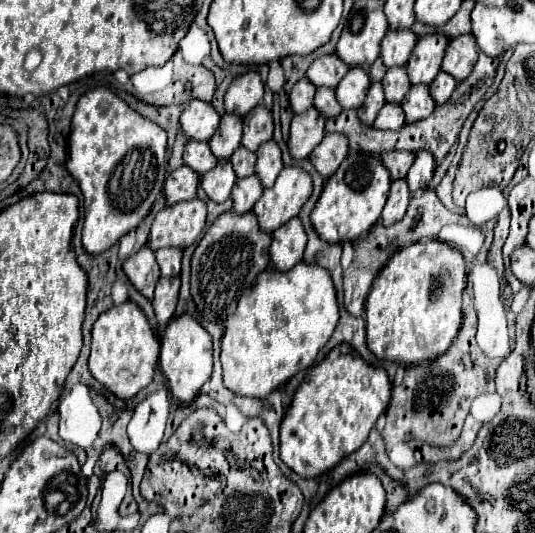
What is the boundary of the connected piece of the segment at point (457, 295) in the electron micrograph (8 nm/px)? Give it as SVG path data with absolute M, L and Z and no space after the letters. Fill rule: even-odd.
M418 241L392 255L366 299L366 345L378 359L416 365L440 357L462 323L466 265L462 253L442 241Z

